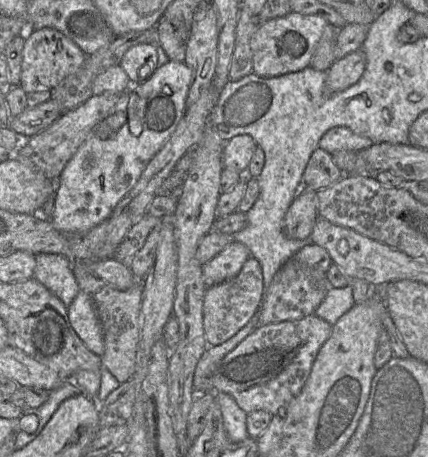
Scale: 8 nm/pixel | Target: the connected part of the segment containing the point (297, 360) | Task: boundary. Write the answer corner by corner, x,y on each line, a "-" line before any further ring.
314,314
300,320
258,326
222,359
212,376
212,391
231,395
247,414
256,410
266,410
275,415
300,394
320,348
332,333
332,327

